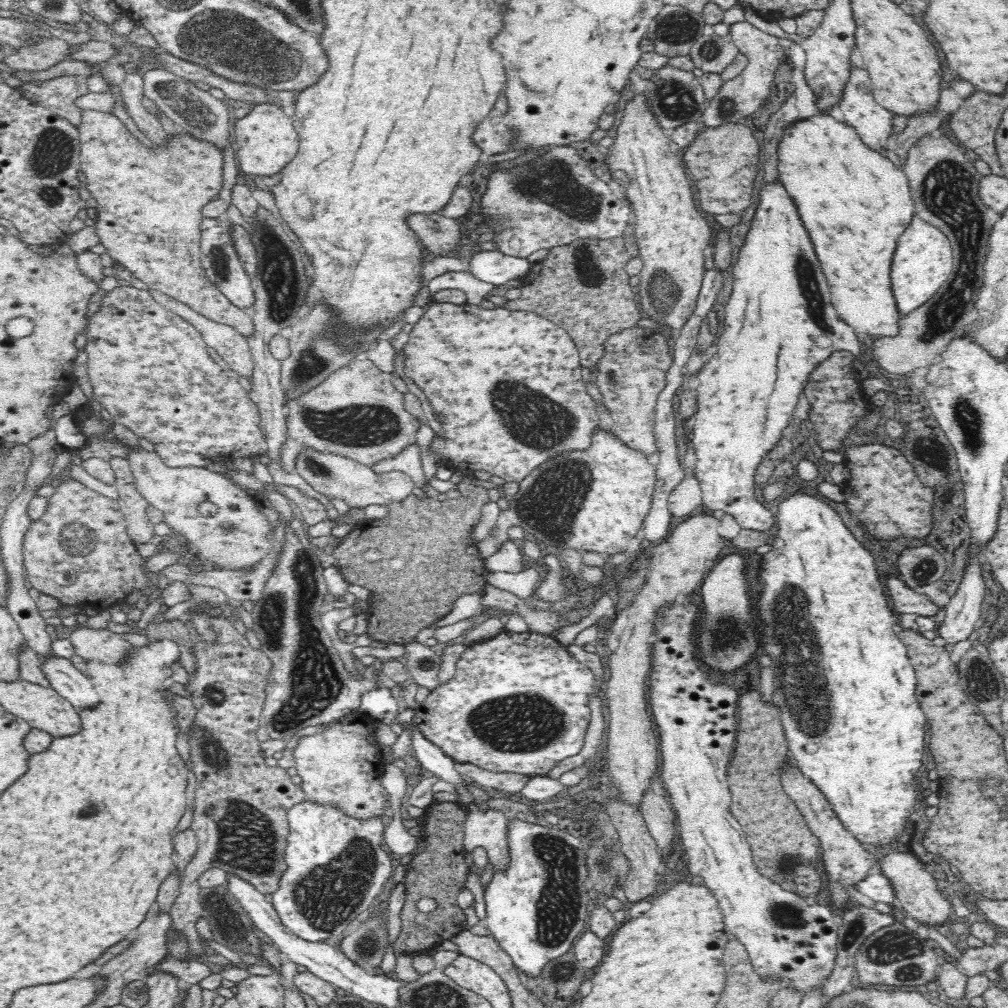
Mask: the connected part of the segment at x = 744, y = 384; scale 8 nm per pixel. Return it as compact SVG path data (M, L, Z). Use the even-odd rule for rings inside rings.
M776 182L769 185L763 185L760 193L760 204L756 210L756 215L751 224L751 228L748 231L745 242L741 247L738 261L730 268L733 276L733 289L731 291L730 298L725 306L724 316L724 331L718 340L718 356L712 356L707 363L703 366L703 369L696 374L700 385L697 388L696 400L698 410L695 410L693 416L696 418L696 422L692 420L694 426L692 426L692 444L694 446L694 454L696 454L696 462L693 469L693 474L698 479L700 490L702 491L703 505L708 510L714 513L723 513L726 515L732 515L741 526L742 529L752 529L757 531L770 531L773 530L775 516L763 503L756 500L754 496L754 476L756 474L756 468L760 464L760 460L766 457L764 452L772 450L774 444L780 440L780 434L782 430L788 426L788 418L792 416L792 410L796 408L796 402L798 402L798 394L802 392L802 386L806 384L808 380L808 374L810 370L814 370L820 362L824 362L830 354L836 351L848 351L857 356L860 354L860 342L856 339L855 330L847 324L844 324L838 316L838 312L832 308L830 304L830 290L828 290L828 284L826 284L826 278L820 270L820 262L814 254L814 248L812 248L812 242L808 238L808 232L804 230L800 218L798 218L798 212L796 212L796 206L794 202L790 200L790 196L786 196L786 189L782 186L782 183ZM816 340L830 340L828 344L822 344L822 342L816 342Z

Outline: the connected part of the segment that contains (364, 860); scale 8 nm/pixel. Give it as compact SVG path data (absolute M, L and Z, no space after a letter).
M306 801L295 804L287 812L287 819L289 834L284 848L286 868L278 878L278 888L269 896L270 903L276 909L280 922L288 927L290 933L310 942L320 942L326 938L337 942L348 924L377 902L377 895L384 882L393 875L389 854L382 845L384 824L380 817L356 819L344 815L334 807Z

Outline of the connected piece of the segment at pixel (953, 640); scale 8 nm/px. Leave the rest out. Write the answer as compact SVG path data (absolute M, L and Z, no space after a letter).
M972 558L958 592L945 608L944 623L936 628L944 638L948 652L951 652L951 646L968 639L975 632L976 621L982 617L982 600L988 584L988 578L982 571L979 560Z

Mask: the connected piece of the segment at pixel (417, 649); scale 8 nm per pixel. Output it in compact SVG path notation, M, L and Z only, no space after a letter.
M416 640L405 644L403 663L420 687L435 690L442 683L438 678L440 652Z

